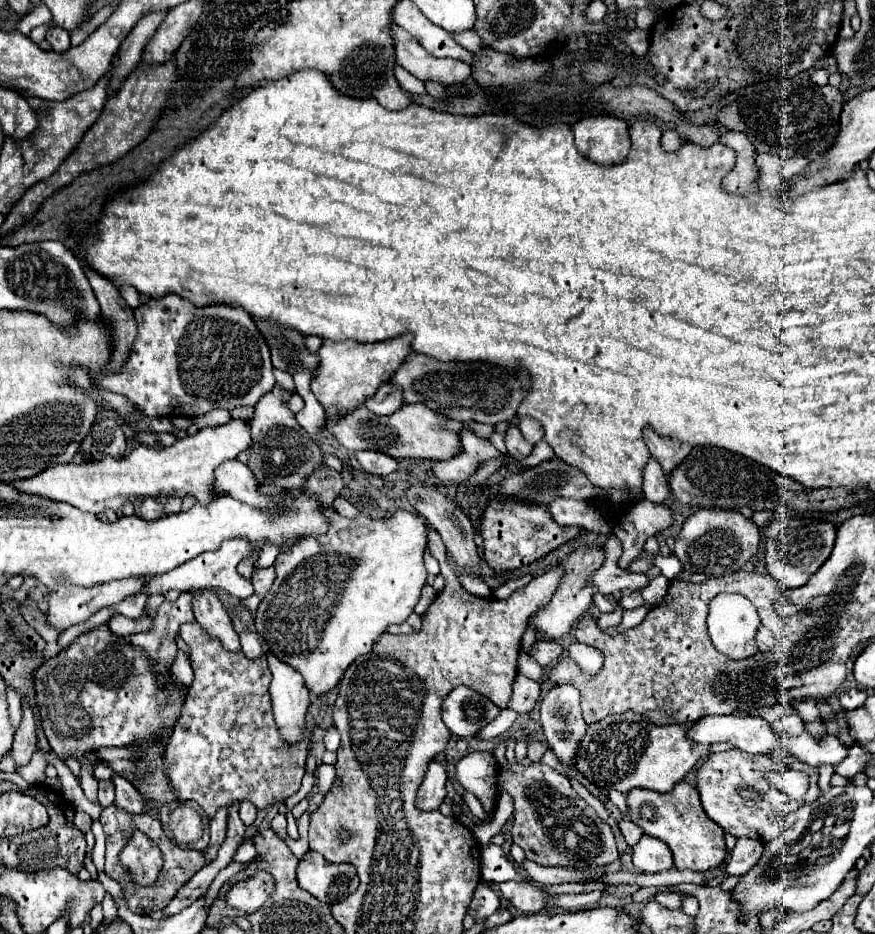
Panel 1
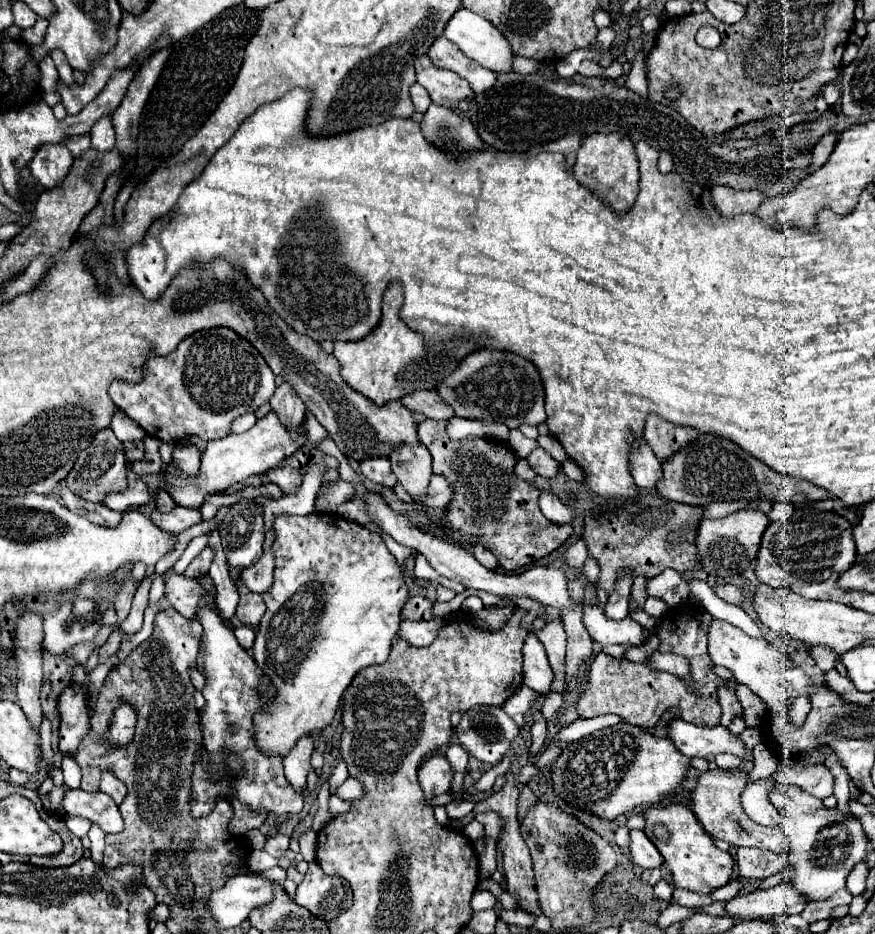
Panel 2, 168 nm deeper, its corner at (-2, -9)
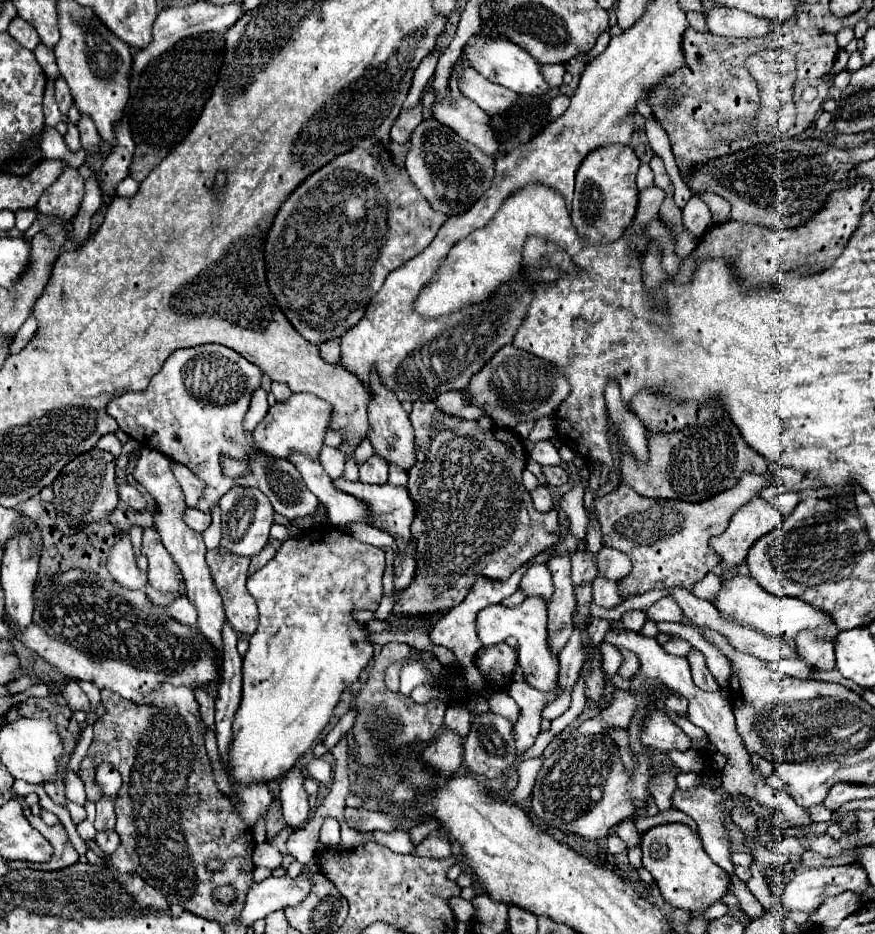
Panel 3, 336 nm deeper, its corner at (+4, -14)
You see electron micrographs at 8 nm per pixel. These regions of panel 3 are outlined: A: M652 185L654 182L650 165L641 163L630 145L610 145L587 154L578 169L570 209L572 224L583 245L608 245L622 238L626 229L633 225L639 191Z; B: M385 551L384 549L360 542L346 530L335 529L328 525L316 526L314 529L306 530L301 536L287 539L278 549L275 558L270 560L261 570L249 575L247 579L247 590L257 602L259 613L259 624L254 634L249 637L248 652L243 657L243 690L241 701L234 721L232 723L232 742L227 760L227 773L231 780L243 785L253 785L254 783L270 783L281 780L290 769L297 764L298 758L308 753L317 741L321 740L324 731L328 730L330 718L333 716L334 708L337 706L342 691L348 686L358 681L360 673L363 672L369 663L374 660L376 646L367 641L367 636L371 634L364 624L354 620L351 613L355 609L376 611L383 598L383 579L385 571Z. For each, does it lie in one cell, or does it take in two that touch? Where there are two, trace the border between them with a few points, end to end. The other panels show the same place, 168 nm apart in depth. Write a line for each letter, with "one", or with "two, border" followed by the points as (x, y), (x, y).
A: two, border (641, 163), (636, 172), (636, 187), (638, 191)
B: one

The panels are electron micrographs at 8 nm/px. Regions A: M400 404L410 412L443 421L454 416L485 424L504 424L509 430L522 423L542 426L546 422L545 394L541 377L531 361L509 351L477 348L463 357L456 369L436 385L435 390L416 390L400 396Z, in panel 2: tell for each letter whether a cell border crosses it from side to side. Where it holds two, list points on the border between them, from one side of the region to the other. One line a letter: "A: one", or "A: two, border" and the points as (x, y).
A: two, border (435, 390), (435, 393), (452, 410), (454, 415)

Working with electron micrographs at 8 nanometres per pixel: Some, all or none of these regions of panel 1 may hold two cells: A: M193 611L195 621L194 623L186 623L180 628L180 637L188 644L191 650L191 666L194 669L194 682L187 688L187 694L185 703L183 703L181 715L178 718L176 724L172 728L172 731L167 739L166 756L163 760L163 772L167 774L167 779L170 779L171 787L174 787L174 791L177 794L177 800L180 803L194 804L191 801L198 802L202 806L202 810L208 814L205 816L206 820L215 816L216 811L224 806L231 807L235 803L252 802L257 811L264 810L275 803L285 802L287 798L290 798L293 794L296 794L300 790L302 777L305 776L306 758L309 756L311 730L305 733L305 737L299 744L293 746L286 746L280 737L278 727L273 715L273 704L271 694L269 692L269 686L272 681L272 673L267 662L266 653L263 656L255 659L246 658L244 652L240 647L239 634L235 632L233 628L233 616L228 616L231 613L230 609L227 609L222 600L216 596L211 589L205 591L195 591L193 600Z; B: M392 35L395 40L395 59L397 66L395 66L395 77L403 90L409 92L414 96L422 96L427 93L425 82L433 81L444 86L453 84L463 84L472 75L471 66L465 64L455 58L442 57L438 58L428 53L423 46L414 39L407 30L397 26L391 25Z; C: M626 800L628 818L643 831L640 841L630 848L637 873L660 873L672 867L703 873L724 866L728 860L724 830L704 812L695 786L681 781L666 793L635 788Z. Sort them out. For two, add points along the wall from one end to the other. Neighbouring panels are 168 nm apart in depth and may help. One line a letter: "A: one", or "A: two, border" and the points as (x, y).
A: two, border (195, 620), (227, 650), (240, 649)
B: two, border (397, 65), (401, 65), (424, 83)
C: two, border (643, 834), (646, 833), (657, 837), (668, 846), (673, 866)

